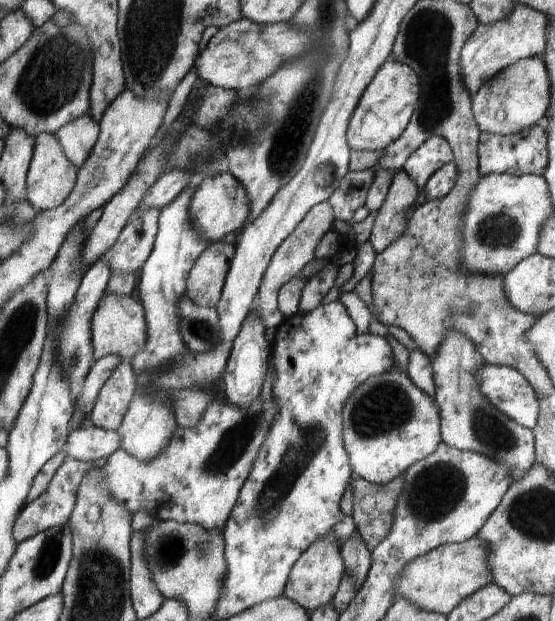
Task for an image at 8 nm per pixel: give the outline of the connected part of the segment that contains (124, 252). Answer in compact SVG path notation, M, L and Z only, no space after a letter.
M140 209L138 215L125 227L119 241L109 254L114 275L141 273L153 255L160 232L163 209Z

